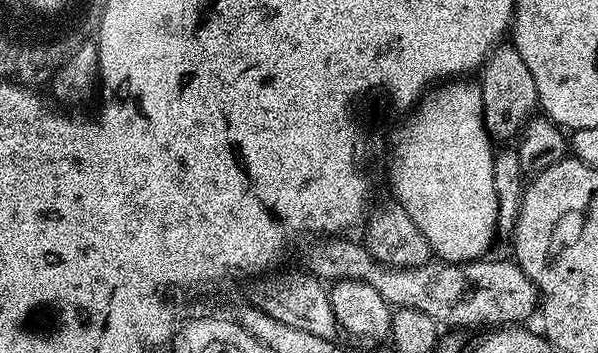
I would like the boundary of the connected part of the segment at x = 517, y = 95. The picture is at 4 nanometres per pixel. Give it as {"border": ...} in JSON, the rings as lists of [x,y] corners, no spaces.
{"border":[[[513,45],[496,47],[483,63],[477,82],[481,89],[483,120],[492,140],[507,139],[503,141],[511,141],[511,138],[514,140],[536,114],[539,107],[537,81],[533,81],[533,73],[529,73],[529,68],[525,65],[521,53],[517,53],[517,49]]]}

